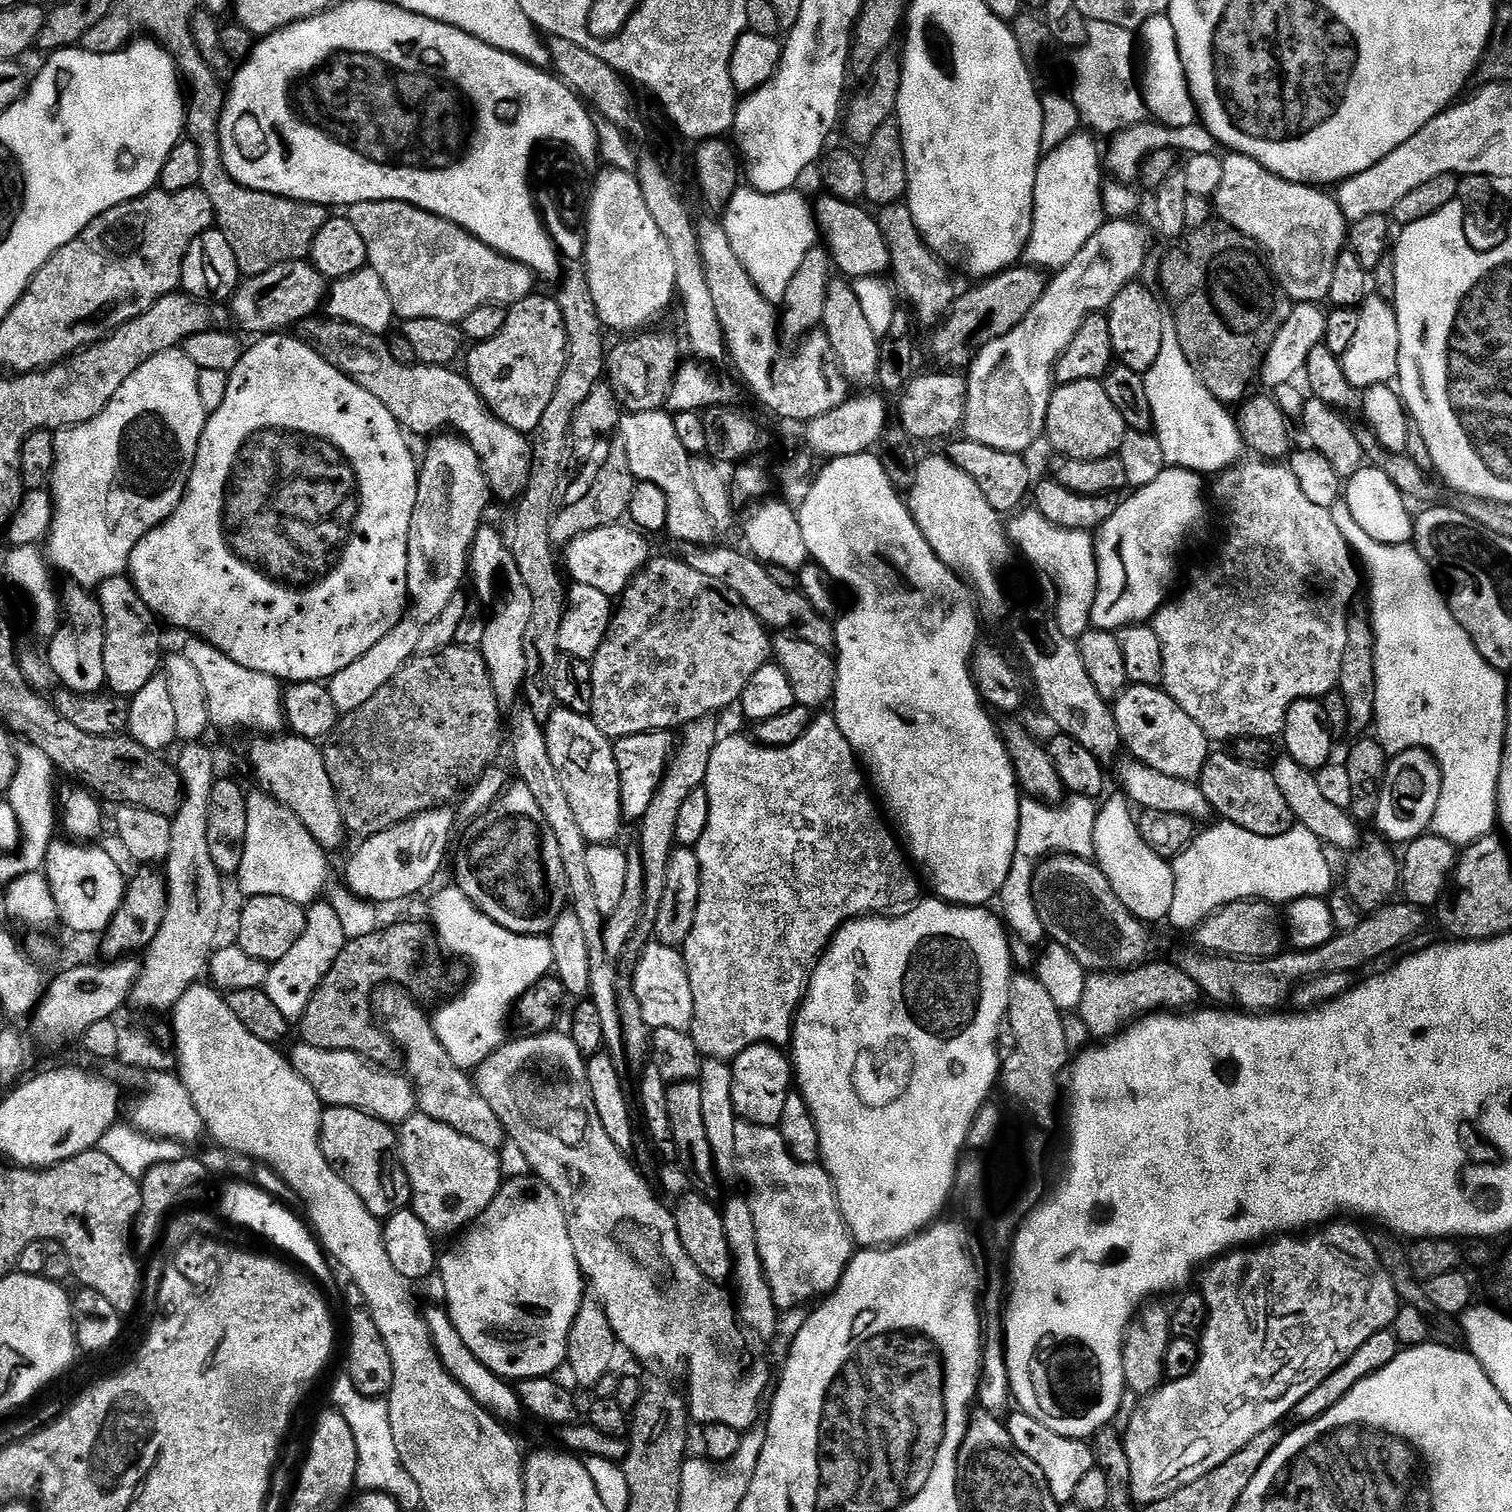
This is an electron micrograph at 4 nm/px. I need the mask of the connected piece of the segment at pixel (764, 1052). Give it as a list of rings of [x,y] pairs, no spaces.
[[[755,1044],[731,1061],[734,1110],[743,1123],[767,1128],[779,1125],[786,1098],[794,1088],[794,1065],[780,1052],[783,1051],[775,1044]]]

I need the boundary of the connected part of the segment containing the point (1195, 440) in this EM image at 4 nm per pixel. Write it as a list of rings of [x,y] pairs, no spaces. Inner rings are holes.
[[[1170,318],[1165,319],[1162,326],[1162,350],[1158,353],[1158,359],[1148,372],[1143,373],[1143,378],[1152,407],[1154,435],[1158,442],[1162,442],[1165,465],[1187,469],[1195,466],[1201,473],[1219,474],[1245,459],[1246,449],[1237,417],[1228,413],[1231,412],[1229,405],[1214,398],[1214,394],[1210,394],[1210,390],[1200,383],[1186,354],[1182,354],[1178,326]],[[1192,388],[1196,388],[1196,417],[1193,420]]]

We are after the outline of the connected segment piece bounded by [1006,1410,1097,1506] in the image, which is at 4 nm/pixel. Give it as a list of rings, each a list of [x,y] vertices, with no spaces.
[[[1019,1410],[1013,1412],[1012,1417],[1007,1417],[1006,1427],[1014,1446],[1018,1446],[1018,1450],[1022,1450],[1022,1454],[1026,1454],[1026,1458],[1030,1458],[1030,1462],[1034,1462],[1038,1470],[1042,1470],[1050,1486],[1050,1494],[1057,1504],[1063,1506],[1073,1503],[1083,1476],[1097,1467],[1093,1445],[1088,1440],[1075,1440],[1062,1434],[1054,1434],[1054,1430],[1050,1430],[1050,1426],[1042,1426],[1038,1418]]]

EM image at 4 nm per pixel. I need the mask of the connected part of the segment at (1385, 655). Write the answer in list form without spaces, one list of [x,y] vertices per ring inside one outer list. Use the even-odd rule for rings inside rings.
[[[1338,502],[1335,506],[1330,509],[1334,522],[1338,522],[1338,530],[1342,530],[1342,534],[1346,538],[1346,542],[1352,547],[1353,553],[1368,567],[1368,576],[1372,579],[1372,600],[1370,599],[1370,611],[1372,614],[1372,633],[1376,635],[1376,718],[1374,721],[1374,736],[1375,739],[1379,740],[1380,744],[1383,746],[1385,752],[1388,753],[1389,757],[1397,756],[1399,752],[1405,752],[1411,748],[1425,748],[1431,756],[1436,759],[1438,766],[1440,767],[1440,773],[1442,774],[1442,790],[1440,791],[1440,797],[1438,798],[1438,806],[1434,810],[1434,818],[1432,819],[1431,831],[1435,835],[1446,838],[1446,842],[1457,846],[1467,846],[1472,844],[1478,838],[1483,836],[1493,835],[1494,829],[1498,824],[1498,801],[1496,795],[1498,794],[1498,786],[1500,785],[1500,767],[1504,761],[1504,736],[1510,730],[1510,724],[1508,724],[1508,684],[1504,681],[1505,673],[1501,669],[1490,666],[1490,662],[1486,662],[1486,658],[1482,658],[1482,654],[1478,654],[1478,650],[1474,646],[1474,642],[1470,638],[1470,634],[1466,634],[1466,630],[1462,630],[1462,626],[1454,618],[1454,614],[1448,609],[1448,601],[1444,599],[1443,591],[1434,579],[1433,569],[1430,567],[1427,560],[1422,558],[1422,554],[1415,548],[1411,543],[1402,545],[1384,545],[1382,542],[1375,541],[1374,538],[1370,538],[1370,534],[1366,534],[1362,530],[1361,526],[1354,520],[1352,514],[1350,514],[1350,507],[1344,502]]]

